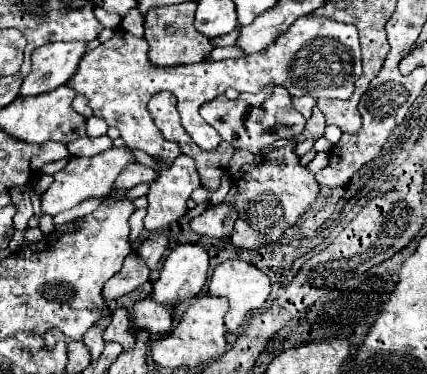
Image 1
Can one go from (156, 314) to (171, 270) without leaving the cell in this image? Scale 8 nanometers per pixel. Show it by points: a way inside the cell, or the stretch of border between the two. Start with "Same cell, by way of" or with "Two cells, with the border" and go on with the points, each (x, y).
Two cells, with the border (151, 296), (154, 297), (154, 299), (158, 301), (159, 304), (169, 305), (173, 307)

